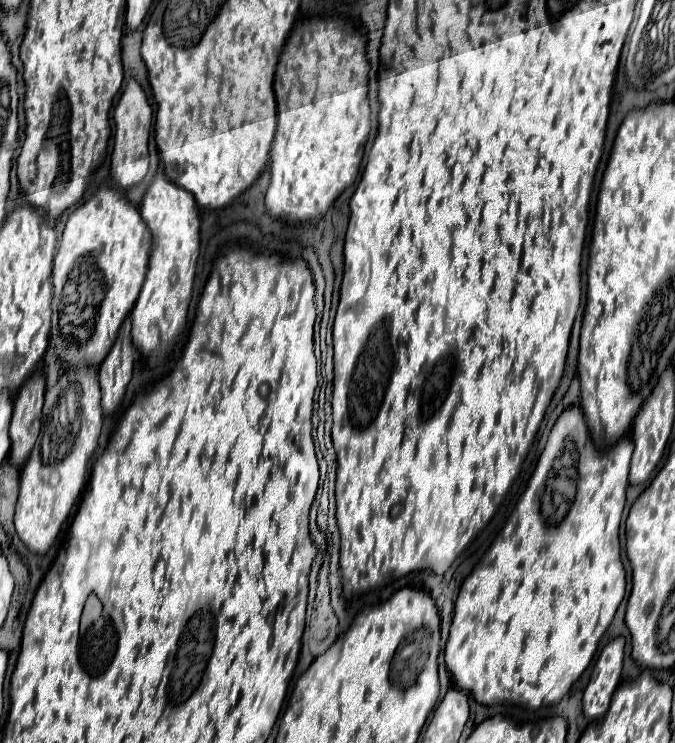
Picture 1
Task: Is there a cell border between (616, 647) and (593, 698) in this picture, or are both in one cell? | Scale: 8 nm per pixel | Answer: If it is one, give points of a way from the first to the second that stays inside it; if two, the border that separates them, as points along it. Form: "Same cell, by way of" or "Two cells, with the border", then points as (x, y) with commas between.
Same cell, by way of (607, 668), (590, 695)

